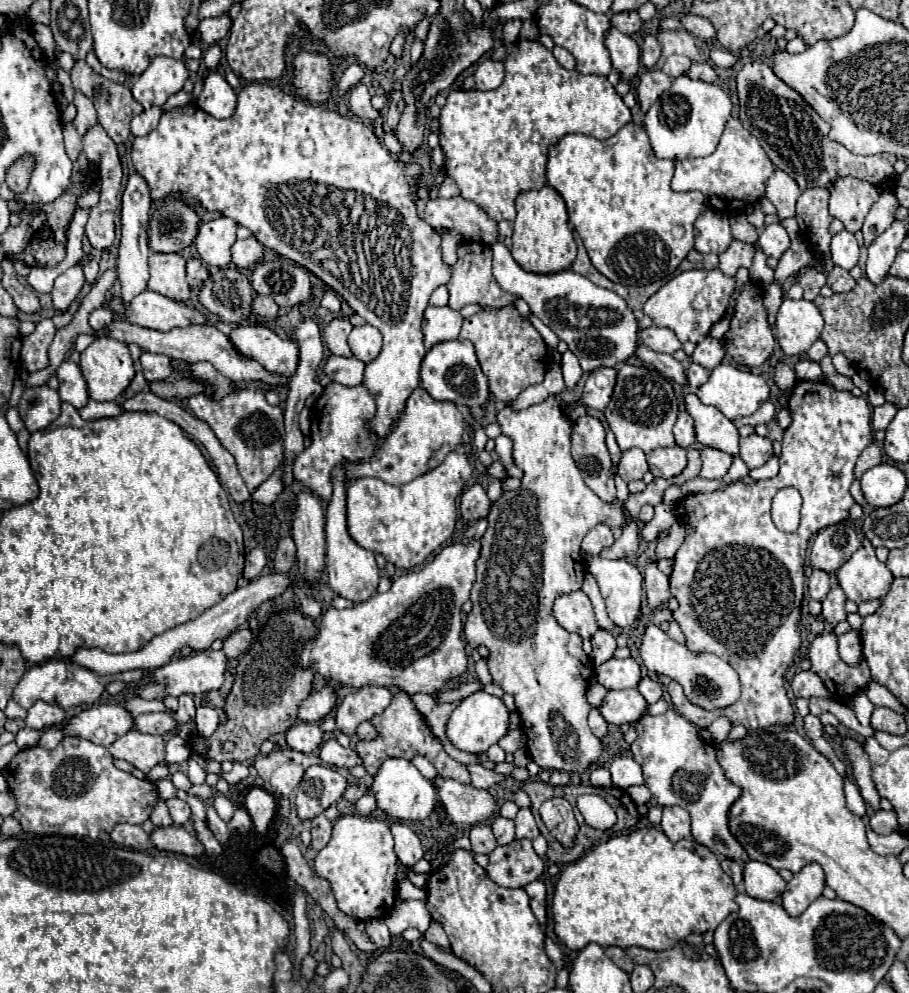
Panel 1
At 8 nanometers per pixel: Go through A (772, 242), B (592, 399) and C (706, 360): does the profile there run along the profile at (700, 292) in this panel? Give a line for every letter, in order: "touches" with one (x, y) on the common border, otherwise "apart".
A: apart
B: apart
C: touches (703, 339)

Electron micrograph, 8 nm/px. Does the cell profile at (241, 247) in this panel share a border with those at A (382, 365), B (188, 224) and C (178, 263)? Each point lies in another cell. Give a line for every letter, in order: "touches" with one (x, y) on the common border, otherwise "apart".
A: touches (259, 242)
B: apart
C: apart

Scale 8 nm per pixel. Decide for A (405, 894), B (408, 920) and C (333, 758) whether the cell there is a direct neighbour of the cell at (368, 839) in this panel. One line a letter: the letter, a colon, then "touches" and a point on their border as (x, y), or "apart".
A: touches (397, 890)
B: touches (391, 909)
C: apart

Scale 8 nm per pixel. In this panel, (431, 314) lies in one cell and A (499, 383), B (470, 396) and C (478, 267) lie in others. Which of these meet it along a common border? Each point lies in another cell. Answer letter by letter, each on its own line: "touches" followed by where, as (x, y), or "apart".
A: touches (460, 329)
B: touches (441, 342)
C: touches (453, 309)

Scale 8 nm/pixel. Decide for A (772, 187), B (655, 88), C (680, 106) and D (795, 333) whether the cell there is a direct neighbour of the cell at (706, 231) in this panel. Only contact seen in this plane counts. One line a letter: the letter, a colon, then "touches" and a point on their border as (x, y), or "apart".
A: apart
B: apart
C: apart
D: apart

